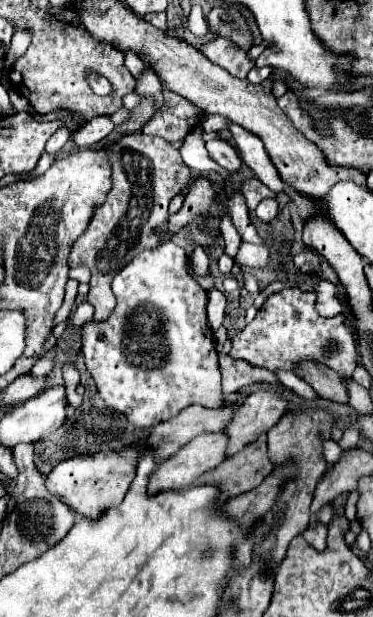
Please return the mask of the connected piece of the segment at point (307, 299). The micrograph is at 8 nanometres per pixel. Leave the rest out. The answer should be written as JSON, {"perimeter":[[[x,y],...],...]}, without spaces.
{"perimeter":[[[283,288],[269,296],[255,320],[235,336],[229,354],[267,370],[293,370],[301,360],[317,360],[337,374],[351,376],[357,366],[357,348],[347,314],[337,314],[333,318],[319,316],[315,310],[315,294],[299,288]]]}

